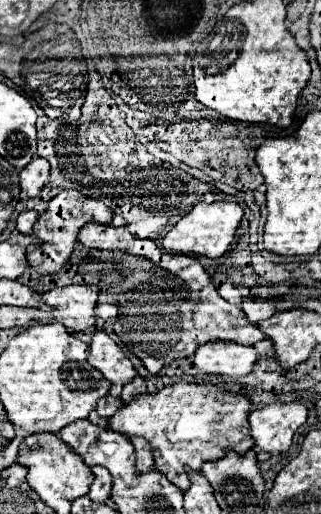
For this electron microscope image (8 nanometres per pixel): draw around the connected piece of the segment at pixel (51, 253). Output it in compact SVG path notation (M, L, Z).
M62 190L60 194L56 194L50 202L48 202L48 210L42 212L34 224L34 236L42 242L42 246L38 246L34 250L34 254L28 254L28 262L32 268L36 268L38 274L52 274L58 272L70 258L72 254L72 246L76 242L78 230L86 224L86 222L100 222L100 224L110 224L112 222L112 210L102 204L96 198L86 198L82 196L78 190Z

